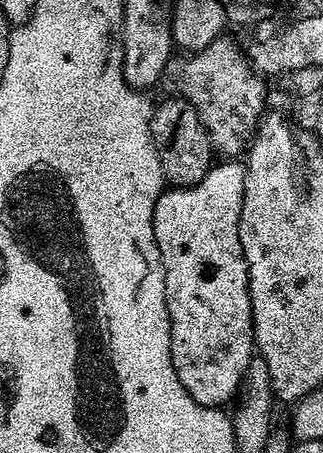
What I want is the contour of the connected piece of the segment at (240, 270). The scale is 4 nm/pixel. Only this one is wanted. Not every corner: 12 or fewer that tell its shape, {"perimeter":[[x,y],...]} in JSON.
{"perimeter":[[247,171],[153,212],[173,368],[226,407],[257,350],[239,239]]}

